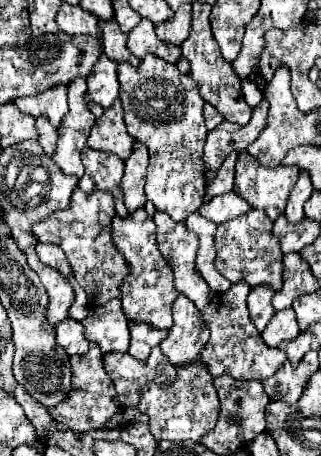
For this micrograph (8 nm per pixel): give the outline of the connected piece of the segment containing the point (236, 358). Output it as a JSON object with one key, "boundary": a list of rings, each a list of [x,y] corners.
{"boundary":[[[243,281],[233,283],[227,293],[213,295],[211,301],[205,305],[205,309],[201,311],[201,317],[203,317],[205,325],[209,325],[211,335],[209,335],[209,341],[201,349],[199,355],[201,355],[205,367],[209,369],[209,373],[213,377],[231,375],[233,379],[259,379],[259,381],[265,381],[287,359],[287,355],[281,349],[267,347],[265,341],[261,339],[261,333],[251,323],[249,311],[247,311],[249,289],[251,287],[245,285]]]}

